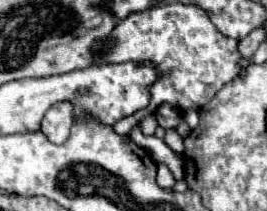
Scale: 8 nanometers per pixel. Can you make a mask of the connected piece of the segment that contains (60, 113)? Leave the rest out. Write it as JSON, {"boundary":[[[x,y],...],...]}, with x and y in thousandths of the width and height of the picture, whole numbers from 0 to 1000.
{"boundary":[[[247,483],[187,512],[172,531],[172,559],[157,569],[157,626],[202,682],[247,673],[247,654],[262,635],[262,597],[270,597],[270,540],[262,540],[262,502],[247,502]]]}

